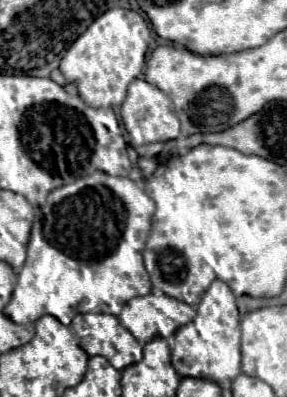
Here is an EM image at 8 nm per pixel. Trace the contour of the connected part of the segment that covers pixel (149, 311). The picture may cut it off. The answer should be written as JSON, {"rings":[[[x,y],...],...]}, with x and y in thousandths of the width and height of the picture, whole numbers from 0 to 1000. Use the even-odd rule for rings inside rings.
{"rings":[[[519,738],[436,763],[415,809],[456,834],[484,864],[519,864],[540,849],[596,849],[631,819],[679,804],[686,783],[589,743]]]}

